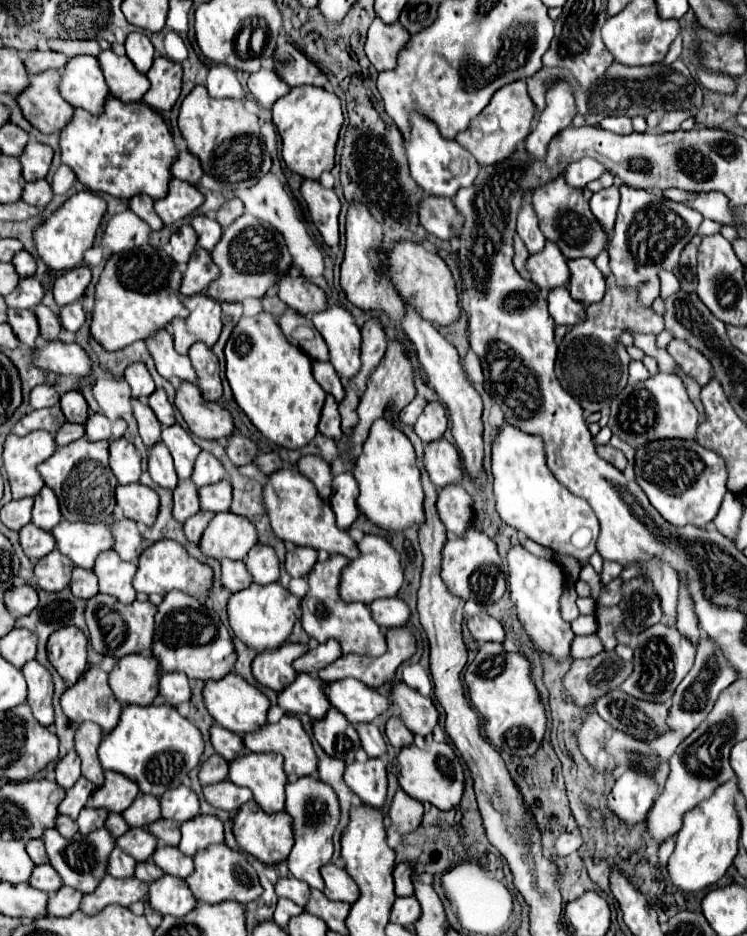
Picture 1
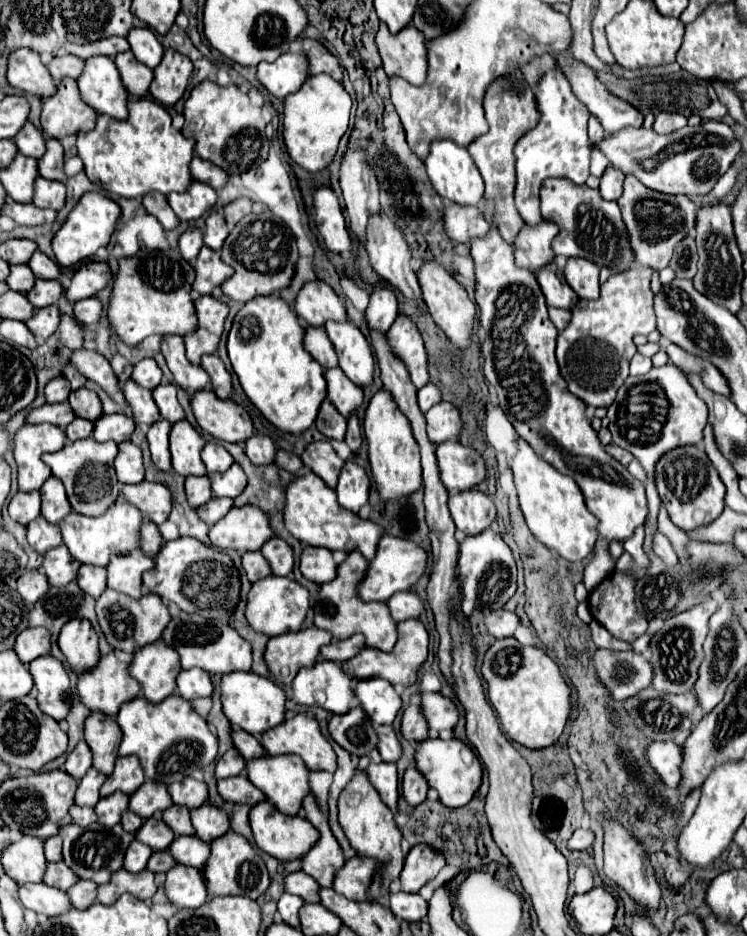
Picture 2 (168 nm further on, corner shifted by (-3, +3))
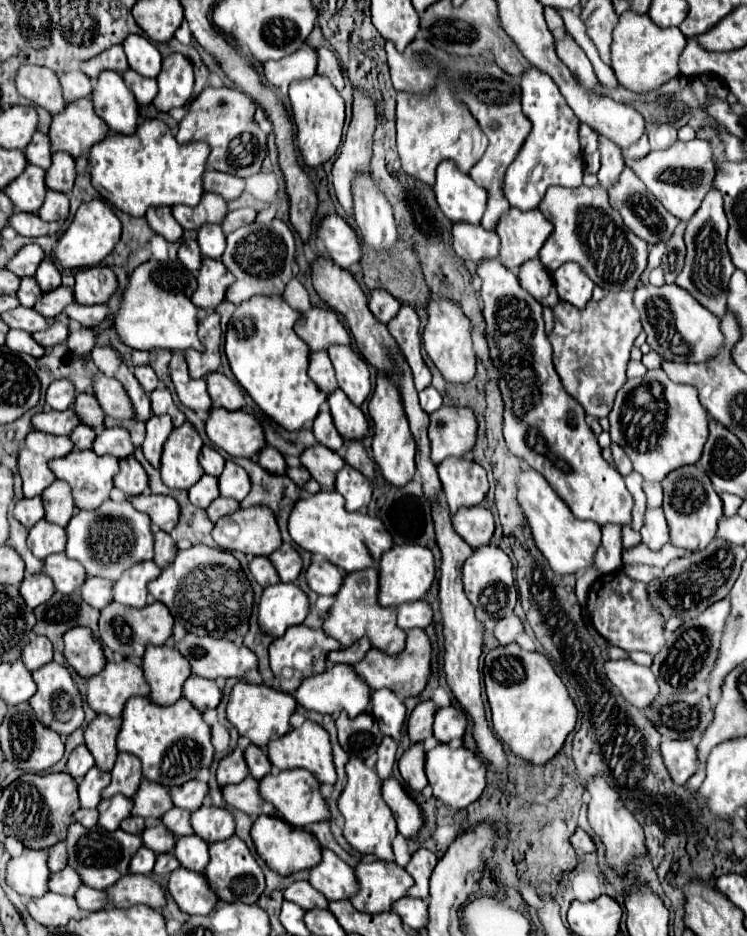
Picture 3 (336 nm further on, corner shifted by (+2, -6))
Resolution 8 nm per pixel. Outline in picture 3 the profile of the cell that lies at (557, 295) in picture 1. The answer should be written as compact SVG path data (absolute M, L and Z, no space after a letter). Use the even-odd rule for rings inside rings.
M538 257L522 263L518 271L518 281L520 281L520 287L526 289L540 305L554 307L554 303L558 303L558 295L554 291L550 273L542 267Z

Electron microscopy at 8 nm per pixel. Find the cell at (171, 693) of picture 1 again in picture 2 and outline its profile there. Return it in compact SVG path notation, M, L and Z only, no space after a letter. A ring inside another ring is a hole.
M181 670L177 676L177 692L185 700L207 698L213 692L213 684L209 674L203 674L203 670Z

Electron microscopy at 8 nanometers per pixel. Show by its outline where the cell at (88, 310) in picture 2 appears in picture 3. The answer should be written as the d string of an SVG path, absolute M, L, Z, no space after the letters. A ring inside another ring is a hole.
M70 303L66 309L66 315L74 321L78 321L82 327L98 327L104 317L108 315L108 305L80 305L80 303Z

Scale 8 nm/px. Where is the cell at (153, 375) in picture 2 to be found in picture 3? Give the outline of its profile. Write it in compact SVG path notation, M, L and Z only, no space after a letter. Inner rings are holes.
M150 365L136 367L134 375L140 381L140 385L146 389L146 393L152 393L158 387L158 377L156 377L156 373L154 373L154 369Z

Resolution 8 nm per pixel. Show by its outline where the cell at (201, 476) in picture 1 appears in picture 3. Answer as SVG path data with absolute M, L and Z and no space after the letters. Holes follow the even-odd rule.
M204 445L200 451L200 465L204 467L204 473L218 477L224 469L224 457L216 449L212 449L210 445Z

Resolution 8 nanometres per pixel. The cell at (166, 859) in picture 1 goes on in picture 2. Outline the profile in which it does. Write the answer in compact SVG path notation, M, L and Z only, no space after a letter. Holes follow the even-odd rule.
M195 836L175 838L169 850L171 850L171 856L177 860L177 864L183 864L183 866L203 868L203 864L209 858L209 846L205 842L199 842L199 838Z

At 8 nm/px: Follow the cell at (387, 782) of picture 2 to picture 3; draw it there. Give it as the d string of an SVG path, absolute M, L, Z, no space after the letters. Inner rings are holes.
M390 777L382 783L382 797L394 813L398 831L404 837L414 839L420 833L420 829L424 827L424 813L422 813L420 805L416 803L416 799L412 799L408 795L408 791L402 787L402 783L396 781L394 777Z

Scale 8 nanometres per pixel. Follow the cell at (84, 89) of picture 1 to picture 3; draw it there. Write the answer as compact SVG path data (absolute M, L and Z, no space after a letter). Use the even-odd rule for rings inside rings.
M104 71L94 83L94 109L108 127L122 135L134 135L138 127L138 103L122 81L122 75Z

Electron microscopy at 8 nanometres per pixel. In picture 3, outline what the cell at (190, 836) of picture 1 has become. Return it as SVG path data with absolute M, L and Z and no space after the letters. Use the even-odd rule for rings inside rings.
M202 805L198 811L192 813L192 827L196 835L206 839L208 843L214 843L232 837L236 823L228 809Z

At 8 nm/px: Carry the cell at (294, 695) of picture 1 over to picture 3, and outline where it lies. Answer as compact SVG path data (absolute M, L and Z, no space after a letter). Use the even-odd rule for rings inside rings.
M338 663L338 665L332 665L332 669L326 669L324 673L318 673L318 675L304 679L296 691L296 701L310 711L328 713L328 715L336 715L340 711L346 711L350 717L356 717L368 709L370 693L372 693L372 689L368 687L368 683L364 683L362 675L358 675L352 665Z

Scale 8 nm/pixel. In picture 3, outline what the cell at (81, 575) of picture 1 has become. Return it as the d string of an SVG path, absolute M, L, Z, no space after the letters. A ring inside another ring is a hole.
M88 577L82 585L82 599L94 609L104 609L112 603L112 583L108 579Z

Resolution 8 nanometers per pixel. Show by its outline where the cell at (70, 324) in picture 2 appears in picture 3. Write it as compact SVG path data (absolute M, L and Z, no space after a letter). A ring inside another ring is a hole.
M76 329L68 335L66 345L70 351L74 351L78 355L88 355L96 345L96 333L94 333L94 329Z

